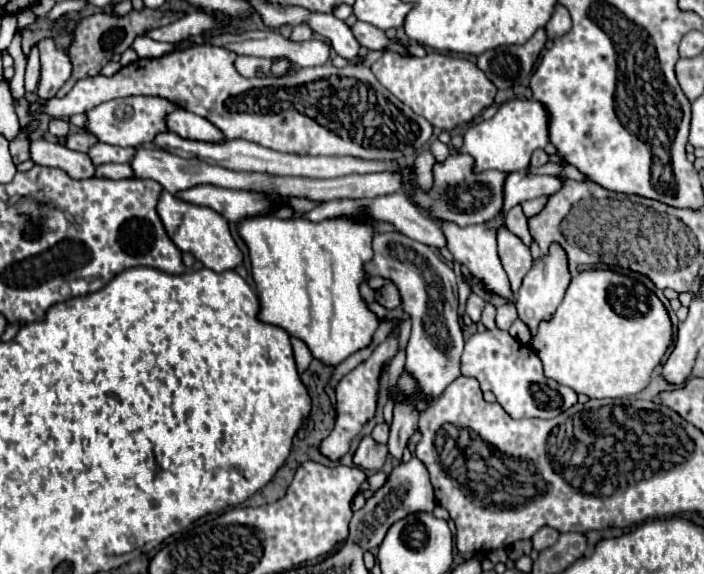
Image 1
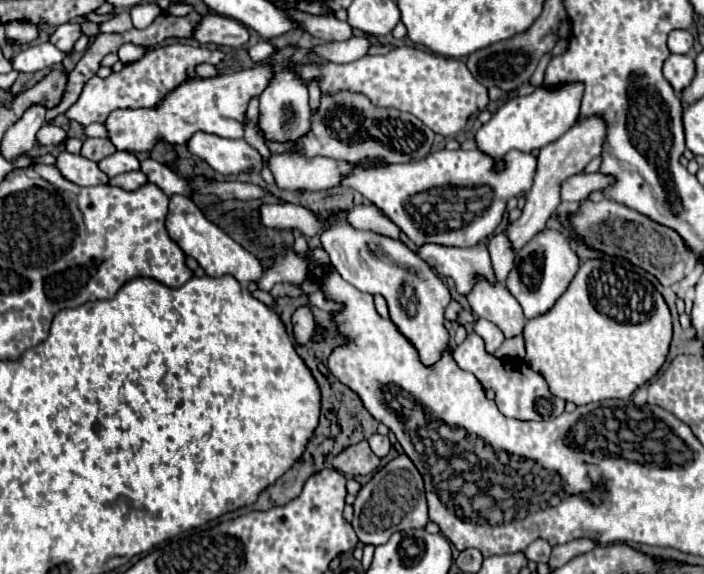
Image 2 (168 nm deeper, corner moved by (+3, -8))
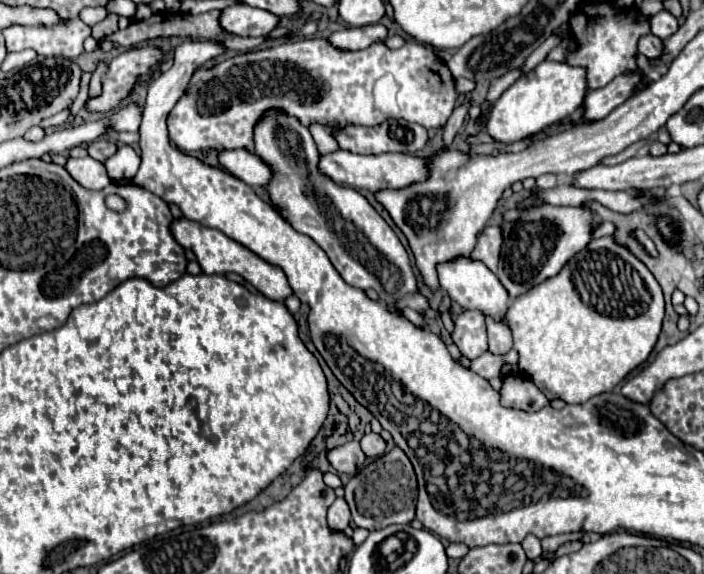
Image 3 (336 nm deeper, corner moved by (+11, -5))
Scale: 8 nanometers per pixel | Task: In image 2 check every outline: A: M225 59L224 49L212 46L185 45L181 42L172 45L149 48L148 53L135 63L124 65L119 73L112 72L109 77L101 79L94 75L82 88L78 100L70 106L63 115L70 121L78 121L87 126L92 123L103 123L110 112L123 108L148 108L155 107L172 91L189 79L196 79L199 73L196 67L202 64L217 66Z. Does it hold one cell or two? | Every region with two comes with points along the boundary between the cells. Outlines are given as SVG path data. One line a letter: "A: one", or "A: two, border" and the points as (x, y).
A: one

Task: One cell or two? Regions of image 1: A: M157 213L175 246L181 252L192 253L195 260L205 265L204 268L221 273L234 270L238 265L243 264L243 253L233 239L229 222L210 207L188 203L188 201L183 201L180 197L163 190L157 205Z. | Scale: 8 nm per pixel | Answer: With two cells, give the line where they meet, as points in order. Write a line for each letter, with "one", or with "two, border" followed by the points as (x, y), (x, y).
A: one

